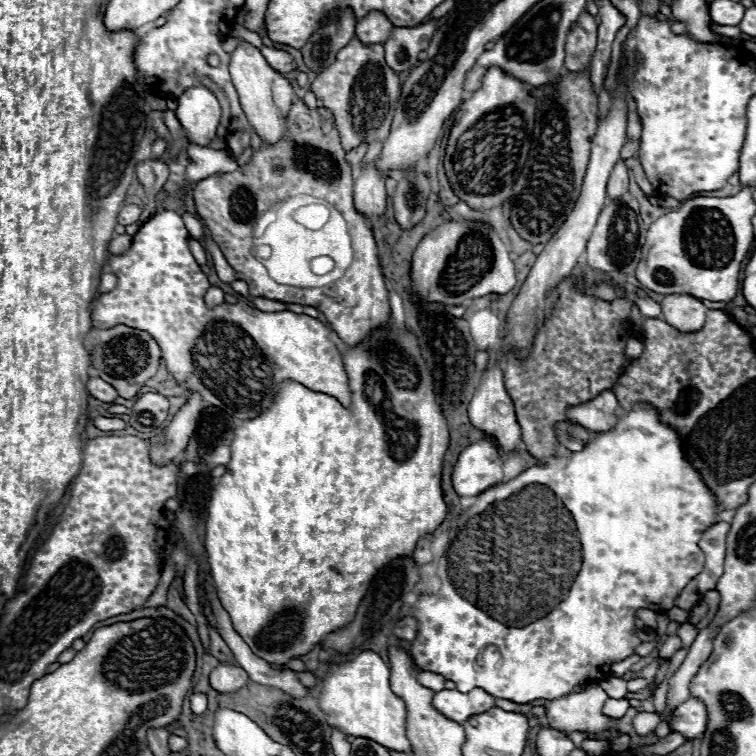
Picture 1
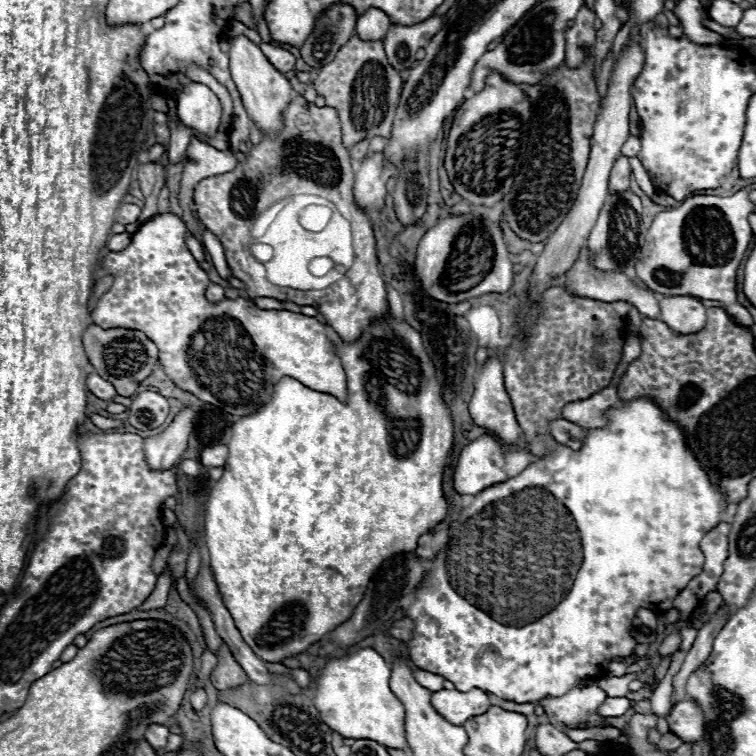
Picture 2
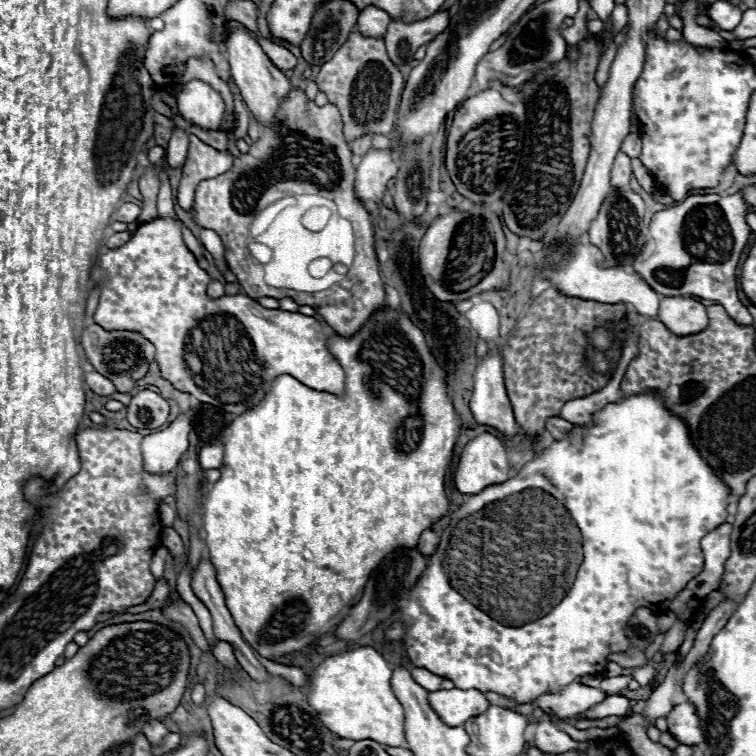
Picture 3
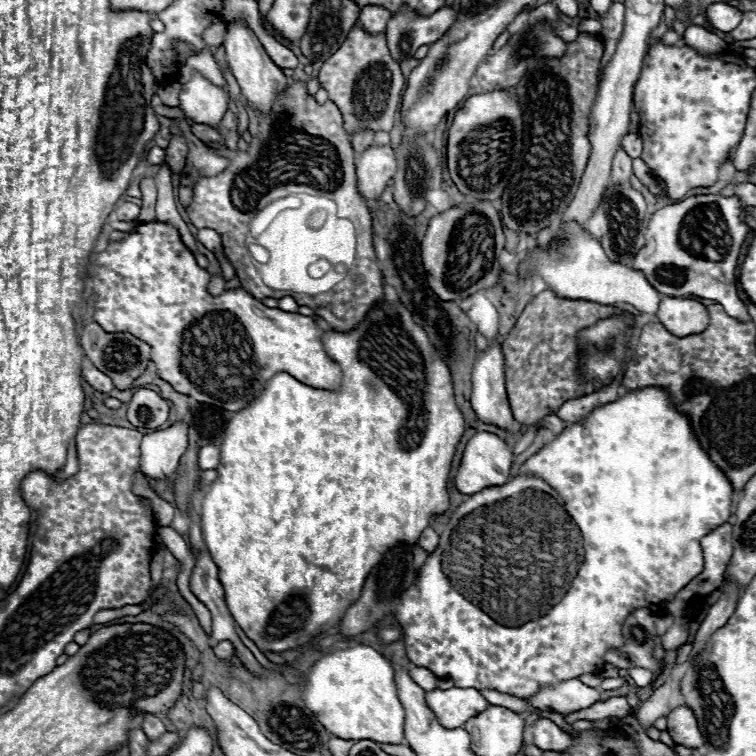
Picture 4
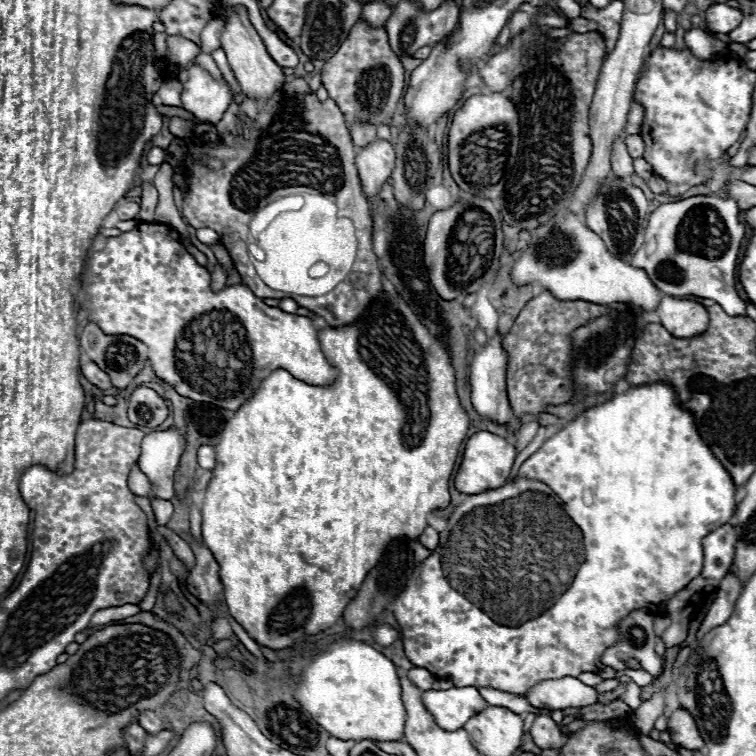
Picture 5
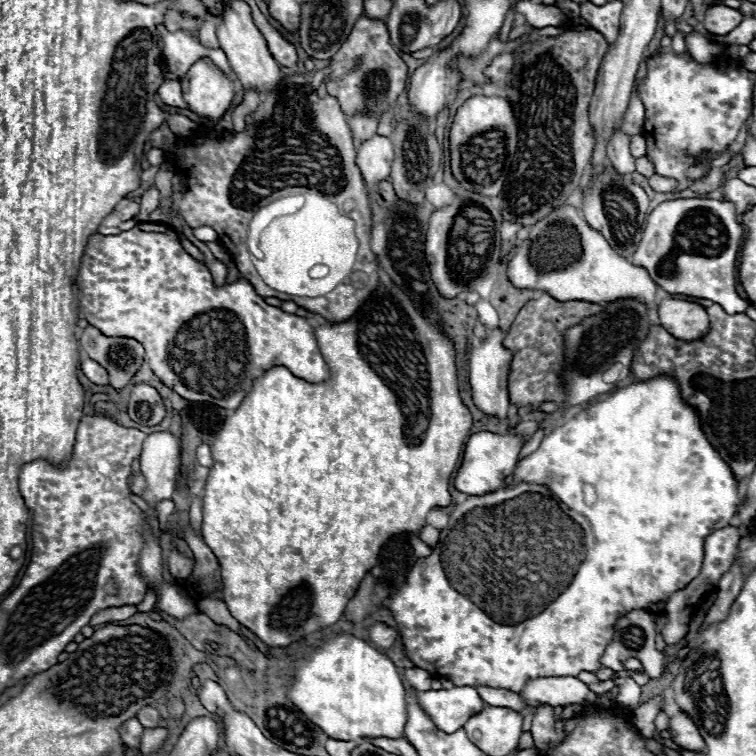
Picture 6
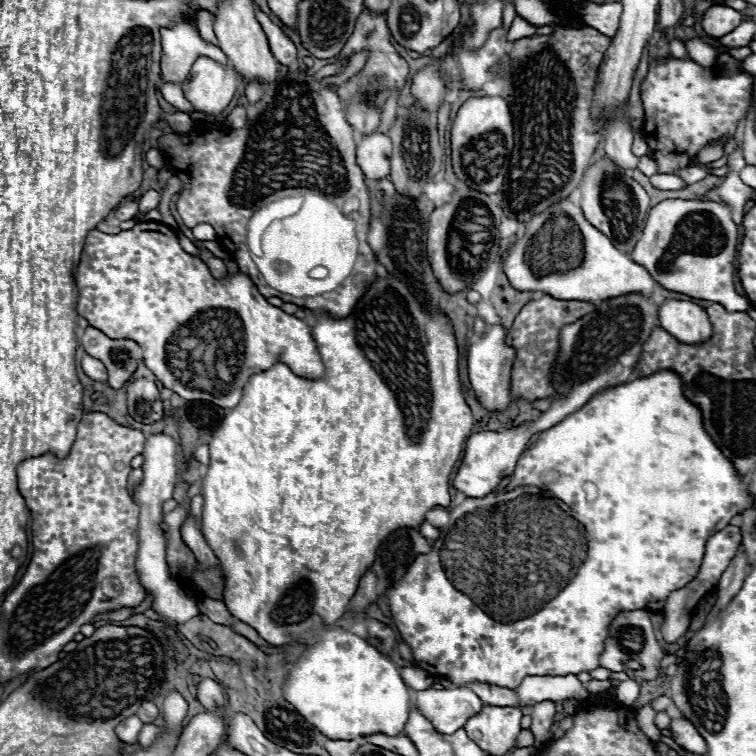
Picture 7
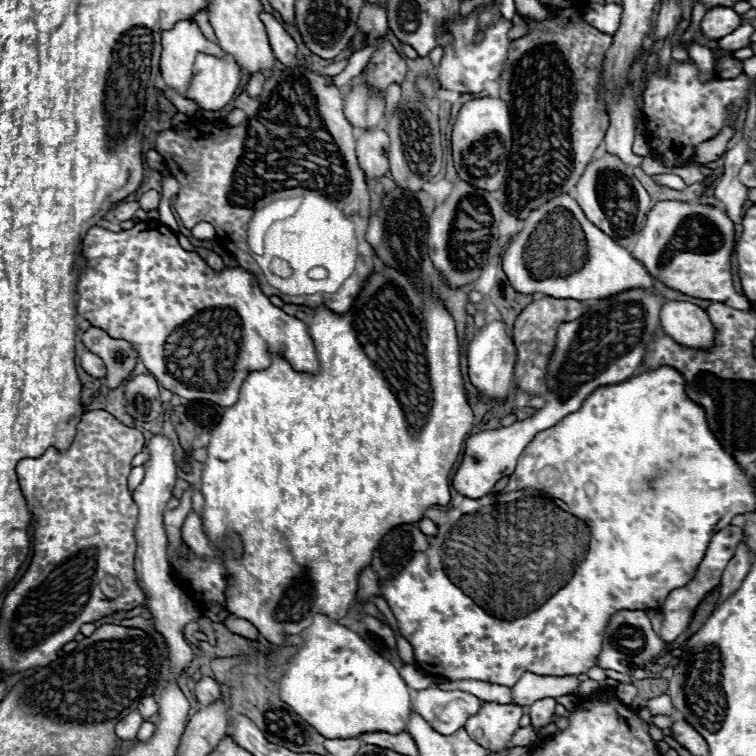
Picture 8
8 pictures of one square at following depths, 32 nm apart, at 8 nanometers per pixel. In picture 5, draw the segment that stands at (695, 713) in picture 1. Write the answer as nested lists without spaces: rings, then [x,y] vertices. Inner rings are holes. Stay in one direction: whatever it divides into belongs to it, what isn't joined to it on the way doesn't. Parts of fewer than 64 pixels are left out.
[[[678,708],[676,712],[672,712],[672,716],[668,718],[668,732],[674,744],[684,746],[688,750],[698,750],[704,746],[694,716],[686,708]]]

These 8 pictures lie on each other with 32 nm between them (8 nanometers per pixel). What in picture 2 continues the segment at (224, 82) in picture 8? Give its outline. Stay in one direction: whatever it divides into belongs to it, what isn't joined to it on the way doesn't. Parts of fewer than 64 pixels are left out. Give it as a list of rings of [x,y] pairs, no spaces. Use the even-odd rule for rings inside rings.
[[[194,82],[178,94],[176,102],[178,102],[176,114],[182,120],[182,124],[194,132],[192,134],[194,138],[206,142],[202,136],[216,134],[220,126],[222,106],[216,94],[208,86]]]

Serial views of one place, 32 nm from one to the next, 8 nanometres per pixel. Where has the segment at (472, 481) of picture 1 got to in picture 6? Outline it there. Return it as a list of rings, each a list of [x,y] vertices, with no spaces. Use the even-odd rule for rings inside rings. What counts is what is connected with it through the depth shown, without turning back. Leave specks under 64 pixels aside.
[[[476,432],[468,438],[462,466],[458,468],[458,474],[454,478],[456,490],[468,494],[468,496],[482,496],[486,492],[498,490],[504,484],[504,478],[512,474],[518,452],[520,452],[520,436],[514,432],[510,434],[494,434],[494,432]]]

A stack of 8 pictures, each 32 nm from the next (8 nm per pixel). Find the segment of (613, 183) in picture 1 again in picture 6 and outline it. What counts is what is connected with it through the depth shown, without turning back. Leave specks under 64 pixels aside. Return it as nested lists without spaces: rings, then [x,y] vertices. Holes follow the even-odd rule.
[[[622,130],[614,132],[608,144],[608,158],[612,162],[612,168],[616,168],[616,172],[620,174],[630,174],[634,172],[634,162],[636,158],[630,154],[628,148],[628,134],[624,134]]]

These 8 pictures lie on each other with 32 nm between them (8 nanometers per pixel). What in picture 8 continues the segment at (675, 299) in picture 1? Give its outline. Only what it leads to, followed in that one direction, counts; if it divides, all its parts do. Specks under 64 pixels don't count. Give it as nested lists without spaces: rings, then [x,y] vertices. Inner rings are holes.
[[[668,300],[660,310],[660,324],[682,346],[706,348],[714,340],[714,326],[706,310],[690,302]]]

